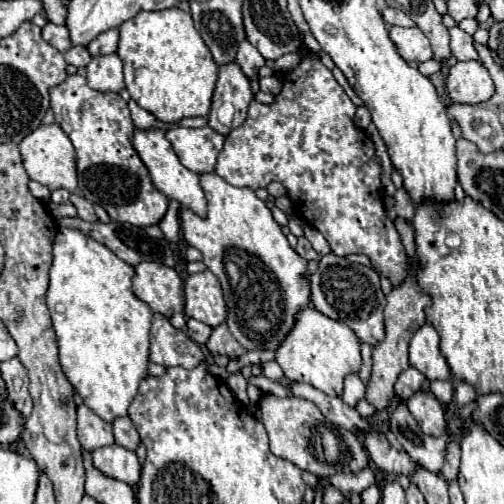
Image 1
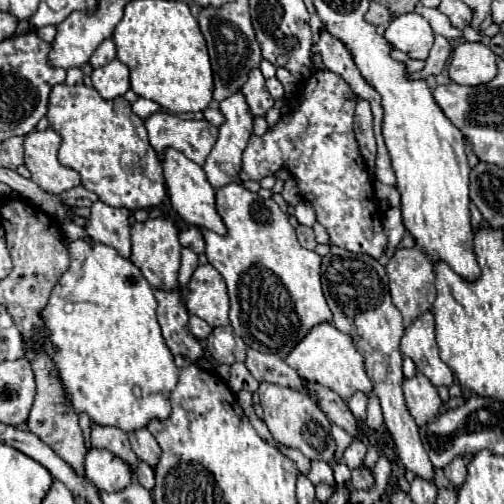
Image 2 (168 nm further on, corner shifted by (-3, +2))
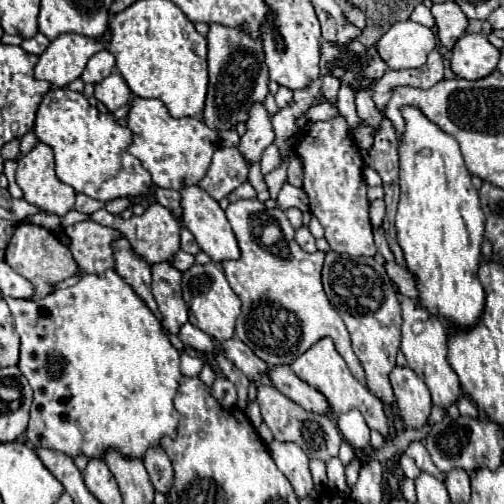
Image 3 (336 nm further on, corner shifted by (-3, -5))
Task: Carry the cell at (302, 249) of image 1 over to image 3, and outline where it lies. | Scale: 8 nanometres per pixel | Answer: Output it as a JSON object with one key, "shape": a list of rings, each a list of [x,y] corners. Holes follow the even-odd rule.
{"shape":[[[299,228],[297,232],[295,232],[295,242],[305,250],[305,252],[315,252],[317,250],[317,246],[315,246],[315,238],[311,236],[311,232],[309,232],[309,228]]]}

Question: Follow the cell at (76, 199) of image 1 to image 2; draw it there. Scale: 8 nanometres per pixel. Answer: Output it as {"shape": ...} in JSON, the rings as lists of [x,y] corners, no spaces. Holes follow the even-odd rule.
{"shape":[[[101,201],[93,203],[89,225],[85,231],[93,241],[115,247],[119,255],[123,257],[131,255],[131,239],[129,239],[131,219],[127,209],[115,209]]]}

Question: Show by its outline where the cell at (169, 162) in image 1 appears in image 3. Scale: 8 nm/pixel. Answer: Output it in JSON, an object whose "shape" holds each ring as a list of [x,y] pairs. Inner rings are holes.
{"shape":[[[189,186],[181,190],[181,208],[183,208],[183,224],[191,230],[191,234],[195,236],[199,248],[211,258],[211,262],[221,264],[223,260],[237,260],[239,258],[239,244],[237,238],[231,230],[231,224],[225,216],[225,212],[221,210],[221,206],[217,204],[217,200],[213,200],[203,188],[199,186]]]}

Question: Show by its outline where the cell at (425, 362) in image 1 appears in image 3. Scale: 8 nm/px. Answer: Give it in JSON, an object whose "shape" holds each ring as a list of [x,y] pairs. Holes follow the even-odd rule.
{"shape":[[[393,282],[393,288],[397,290],[397,300],[399,300],[401,312],[403,312],[401,350],[407,358],[407,364],[419,378],[425,380],[425,384],[431,392],[433,404],[447,410],[461,396],[461,386],[459,386],[459,378],[457,378],[455,370],[447,362],[447,330],[445,330],[445,324],[439,318],[431,316],[427,310],[423,310],[417,302],[403,296],[399,292],[399,288],[395,286],[395,282]]]}

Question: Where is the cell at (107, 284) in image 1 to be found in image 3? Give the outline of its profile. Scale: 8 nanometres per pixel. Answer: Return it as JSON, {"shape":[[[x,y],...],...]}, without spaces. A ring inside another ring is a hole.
{"shape":[[[107,270],[103,276],[85,274],[85,276],[81,276],[81,280],[75,286],[55,290],[41,300],[15,300],[15,298],[7,298],[7,296],[3,296],[3,300],[9,304],[11,314],[15,318],[17,334],[21,336],[21,358],[19,358],[17,368],[29,380],[31,390],[33,390],[33,404],[31,404],[29,426],[27,426],[27,438],[35,448],[47,448],[47,450],[63,452],[71,458],[85,454],[87,458],[97,458],[97,460],[103,460],[107,450],[115,450],[125,458],[139,458],[141,460],[151,446],[159,446],[159,440],[163,436],[175,436],[179,412],[173,406],[173,398],[177,392],[177,384],[181,380],[179,352],[171,346],[169,338],[165,336],[165,332],[161,328],[161,322],[153,316],[153,312],[145,306],[145,302],[131,290],[129,284],[125,284],[125,280],[115,270]]]}

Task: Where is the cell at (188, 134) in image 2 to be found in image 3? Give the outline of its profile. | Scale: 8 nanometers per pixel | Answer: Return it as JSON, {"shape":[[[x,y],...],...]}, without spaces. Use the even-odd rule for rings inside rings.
{"shape":[[[133,96],[129,106],[129,114],[125,116],[127,128],[133,132],[129,152],[141,160],[153,182],[171,190],[183,190],[185,186],[197,184],[205,176],[213,152],[219,148],[219,134],[207,128],[199,118],[171,118],[163,102],[155,98]]]}

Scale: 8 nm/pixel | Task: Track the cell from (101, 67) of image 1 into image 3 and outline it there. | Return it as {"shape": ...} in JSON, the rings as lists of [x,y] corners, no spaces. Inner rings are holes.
{"shape":[[[113,72],[105,80],[95,84],[95,98],[113,112],[131,100],[131,90],[125,84],[125,80],[121,78],[121,74]]]}

